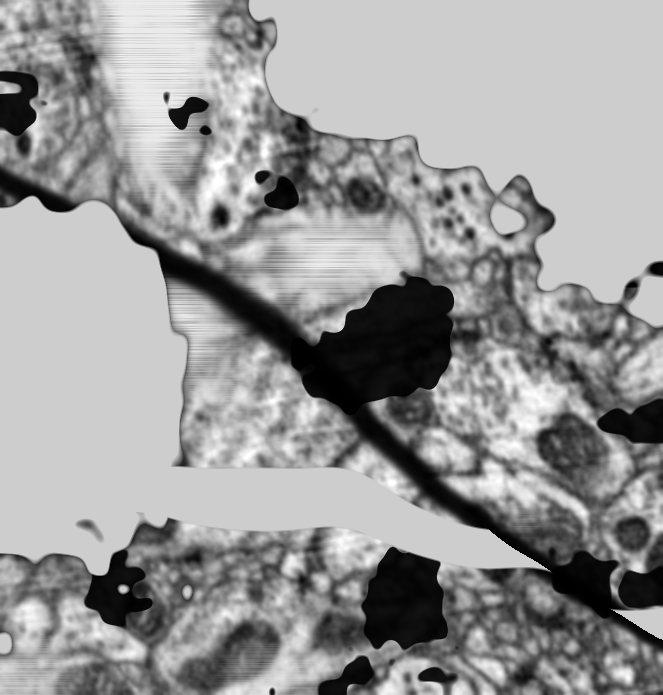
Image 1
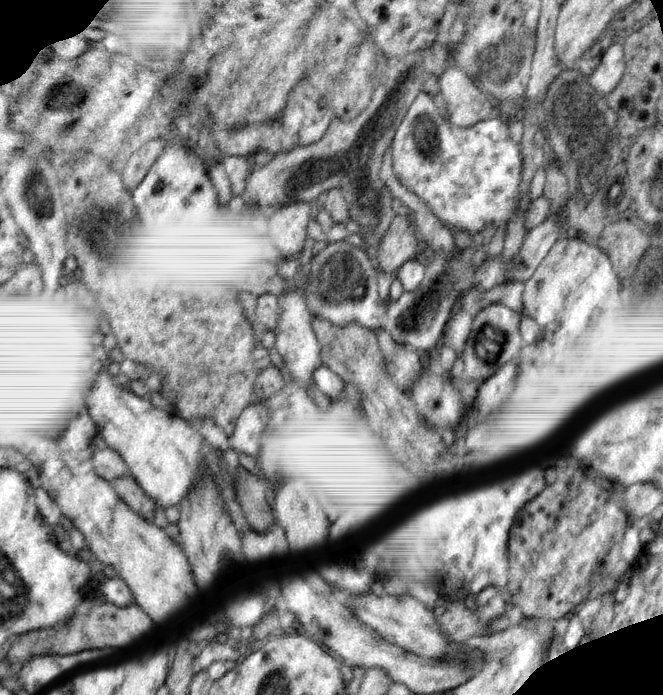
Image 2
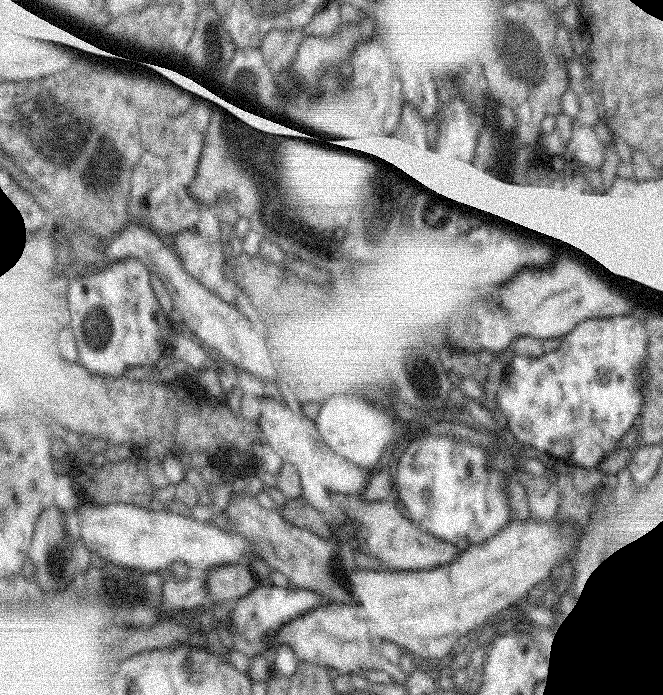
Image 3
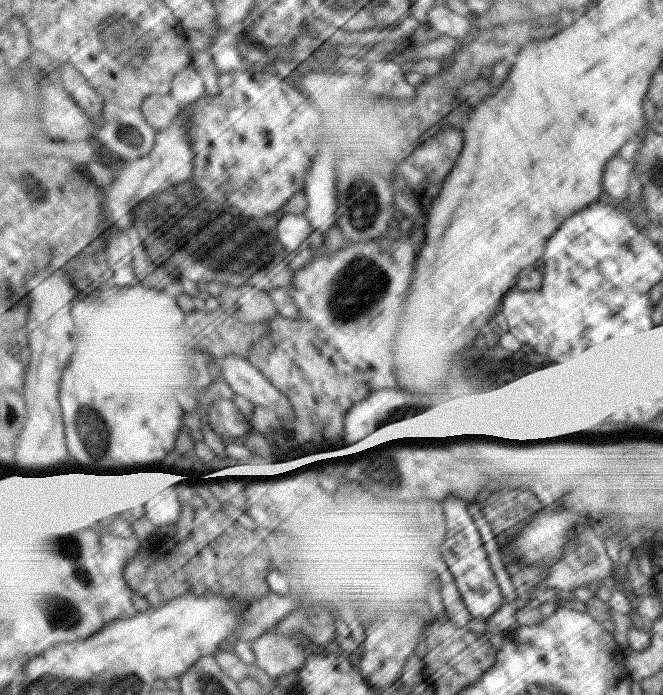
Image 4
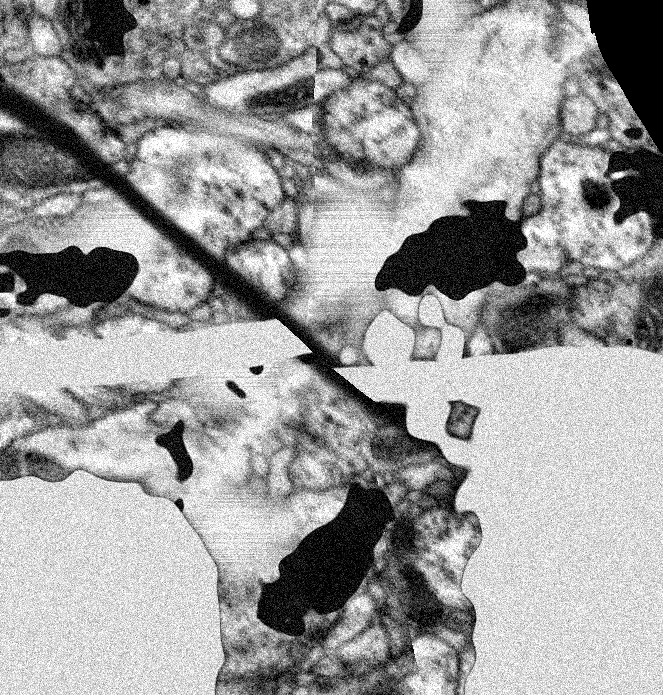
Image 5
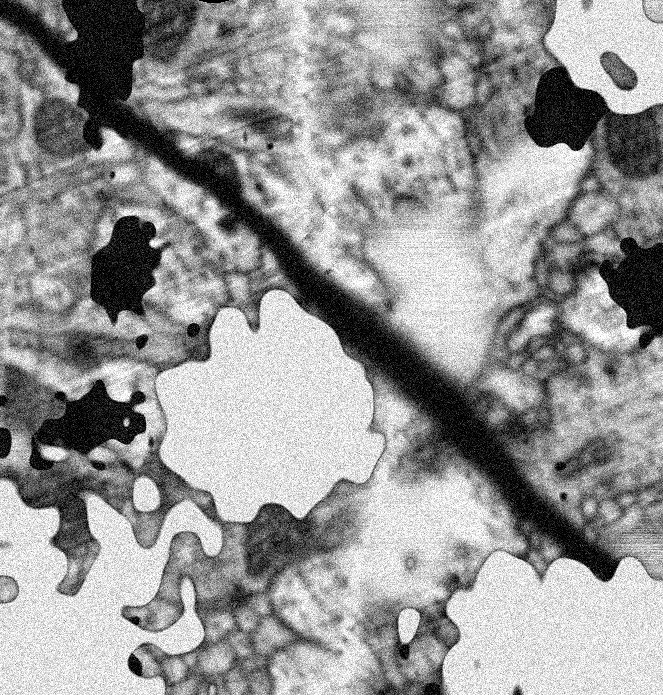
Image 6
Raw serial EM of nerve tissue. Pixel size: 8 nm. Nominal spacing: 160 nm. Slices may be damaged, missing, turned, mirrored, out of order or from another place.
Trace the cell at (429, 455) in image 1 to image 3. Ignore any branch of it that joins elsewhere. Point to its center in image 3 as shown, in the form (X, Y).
(285, 431)

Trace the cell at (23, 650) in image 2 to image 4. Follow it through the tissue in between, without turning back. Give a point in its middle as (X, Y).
(456, 658)

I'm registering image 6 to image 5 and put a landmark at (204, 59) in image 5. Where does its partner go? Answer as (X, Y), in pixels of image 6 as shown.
(259, 78)

